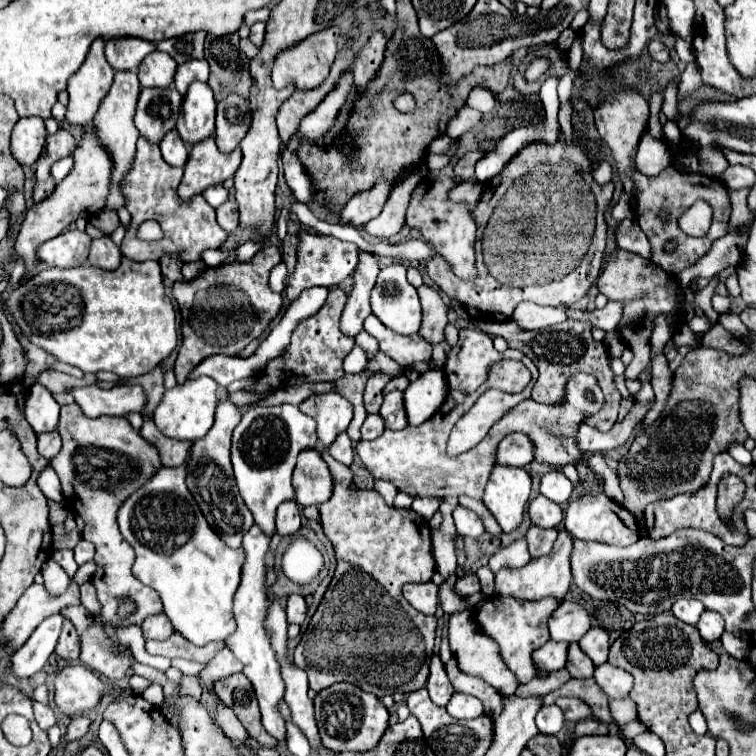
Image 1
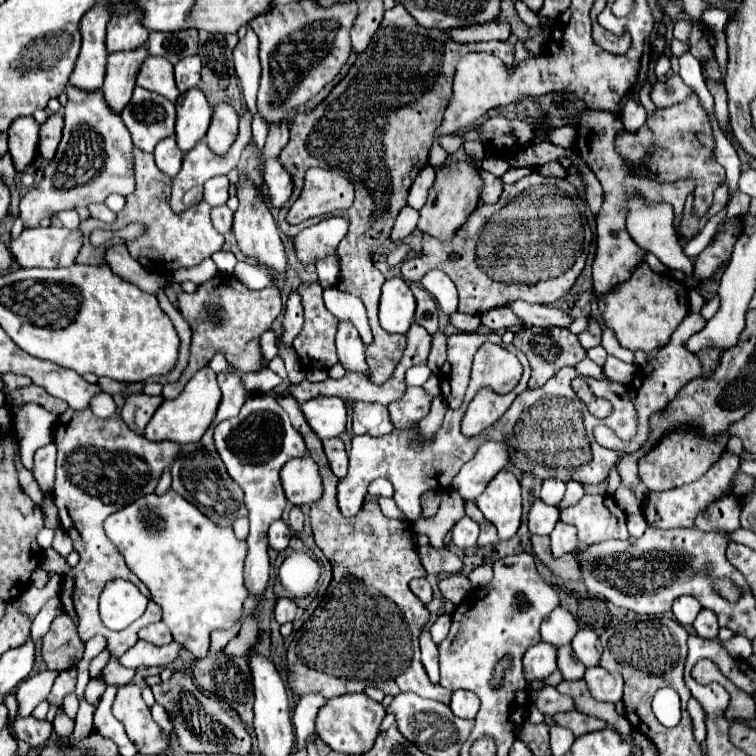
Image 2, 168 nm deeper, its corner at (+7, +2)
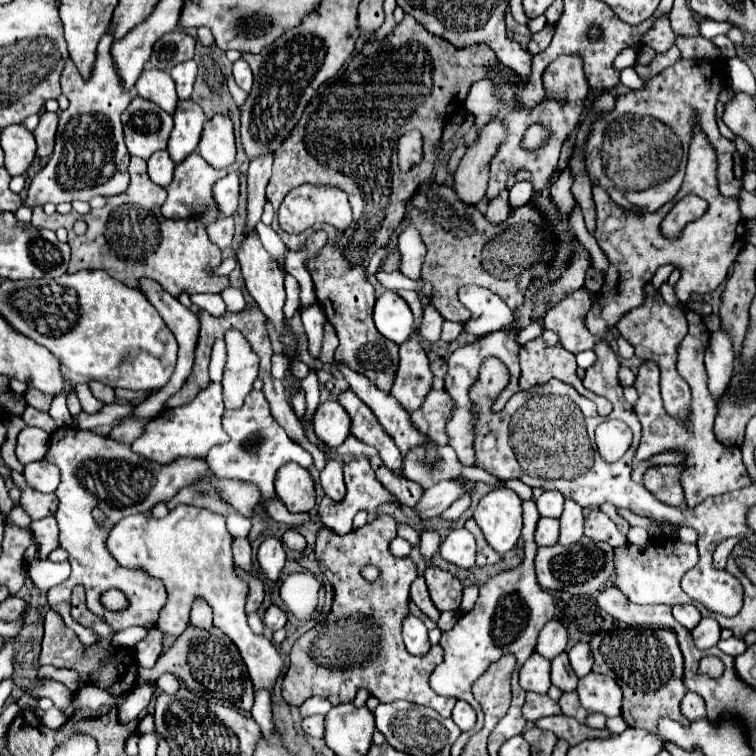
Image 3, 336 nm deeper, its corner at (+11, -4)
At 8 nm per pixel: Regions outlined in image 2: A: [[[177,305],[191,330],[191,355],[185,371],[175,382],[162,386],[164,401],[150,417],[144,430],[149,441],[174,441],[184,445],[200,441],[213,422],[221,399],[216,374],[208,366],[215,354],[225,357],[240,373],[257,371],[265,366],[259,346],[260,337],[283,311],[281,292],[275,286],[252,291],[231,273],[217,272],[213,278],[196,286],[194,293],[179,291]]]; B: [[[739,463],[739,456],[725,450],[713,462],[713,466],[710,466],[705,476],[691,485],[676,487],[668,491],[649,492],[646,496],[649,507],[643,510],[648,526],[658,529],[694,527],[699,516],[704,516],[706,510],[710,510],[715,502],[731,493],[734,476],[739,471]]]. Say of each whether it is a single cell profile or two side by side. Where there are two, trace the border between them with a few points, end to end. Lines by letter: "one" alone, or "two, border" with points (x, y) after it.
A: two, border (207, 366), (199, 368), (188, 379), (176, 396), (164, 398)
B: one

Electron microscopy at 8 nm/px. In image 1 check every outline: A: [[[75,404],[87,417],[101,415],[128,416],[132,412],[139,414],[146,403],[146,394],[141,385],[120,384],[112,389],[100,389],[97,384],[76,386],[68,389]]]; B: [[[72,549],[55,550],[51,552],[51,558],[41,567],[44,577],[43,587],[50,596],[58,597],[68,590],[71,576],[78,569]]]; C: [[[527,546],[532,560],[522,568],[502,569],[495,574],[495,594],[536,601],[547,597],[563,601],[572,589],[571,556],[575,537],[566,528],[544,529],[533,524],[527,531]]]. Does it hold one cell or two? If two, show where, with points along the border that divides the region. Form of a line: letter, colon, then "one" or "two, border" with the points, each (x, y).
A: one
B: two, border (50, 558), (60, 566), (70, 576)
C: two, border (557, 528), (557, 535), (549, 552), (533, 559)

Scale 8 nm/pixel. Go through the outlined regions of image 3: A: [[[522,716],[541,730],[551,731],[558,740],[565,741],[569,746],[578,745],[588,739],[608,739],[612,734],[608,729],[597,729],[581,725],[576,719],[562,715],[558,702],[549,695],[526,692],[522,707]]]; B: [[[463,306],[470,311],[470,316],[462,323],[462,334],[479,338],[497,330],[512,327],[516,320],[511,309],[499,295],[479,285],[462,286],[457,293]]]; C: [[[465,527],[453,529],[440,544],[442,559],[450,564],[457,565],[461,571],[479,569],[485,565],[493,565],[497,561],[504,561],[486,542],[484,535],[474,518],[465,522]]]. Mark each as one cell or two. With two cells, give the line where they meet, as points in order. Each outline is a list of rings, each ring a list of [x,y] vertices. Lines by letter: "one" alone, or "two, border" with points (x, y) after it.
A: two, border (561, 714), (543, 716), (534, 722)
B: one
C: two, border (464, 528), (475, 540), (475, 565), (477, 568)

